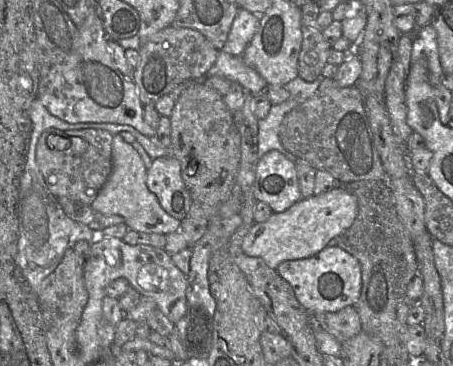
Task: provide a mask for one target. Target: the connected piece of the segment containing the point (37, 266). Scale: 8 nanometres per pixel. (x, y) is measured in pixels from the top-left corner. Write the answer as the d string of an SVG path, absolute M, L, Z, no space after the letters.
M37 99L32 102L29 108L29 115L33 123L33 130L27 154L27 163L19 188L18 264L30 287L37 294L41 283L56 269L67 249L73 248L75 243L80 240L92 242L98 236L98 233L88 226L69 218L64 213L57 198L50 193L36 163L36 146L41 134L49 128L59 130L101 129L109 131L113 135L125 131L135 136L136 140L143 146L152 159L172 155L170 154L170 146L168 148L162 146L156 141L155 137L147 137L130 125L94 122L68 123L50 114Z

